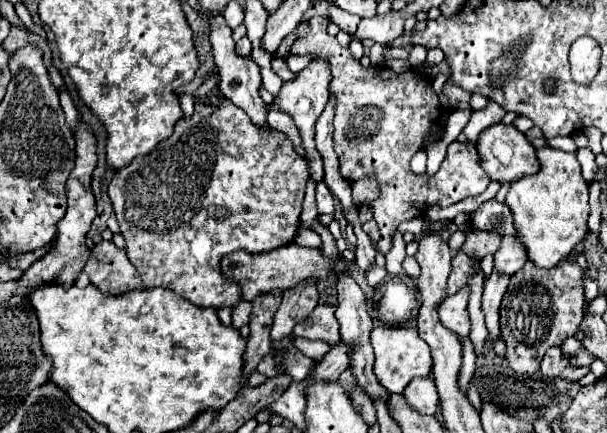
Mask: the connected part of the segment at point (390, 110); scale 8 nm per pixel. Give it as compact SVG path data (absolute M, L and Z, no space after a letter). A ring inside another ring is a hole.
M325 16L311 18L311 30L303 40L297 40L293 54L317 54L317 58L321 56L331 62L333 80L329 92L337 94L333 144L339 156L339 170L349 182L361 180L367 174L373 174L379 180L381 194L375 202L371 202L375 222L381 232L381 240L375 250L387 254L393 246L395 228L401 222L423 216L429 206L445 208L467 196L477 196L485 192L491 180L479 166L475 144L461 142L451 142L447 146L447 156L433 176L413 174L409 160L415 152L425 148L425 138L443 138L443 126L439 124L441 106L429 84L431 80L413 70L397 74L385 66L363 68L349 48L343 48L335 36L327 34L327 24L329 20Z

